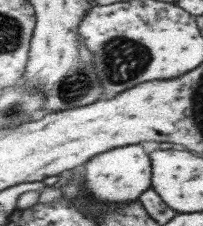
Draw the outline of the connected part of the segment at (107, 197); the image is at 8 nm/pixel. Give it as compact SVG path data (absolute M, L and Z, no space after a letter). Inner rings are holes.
M139 144L99 154L83 165L83 169L85 173L83 189L97 203L129 205L133 201L140 201L139 197L142 197L149 187L152 187L152 158L150 154L145 153L145 147Z

